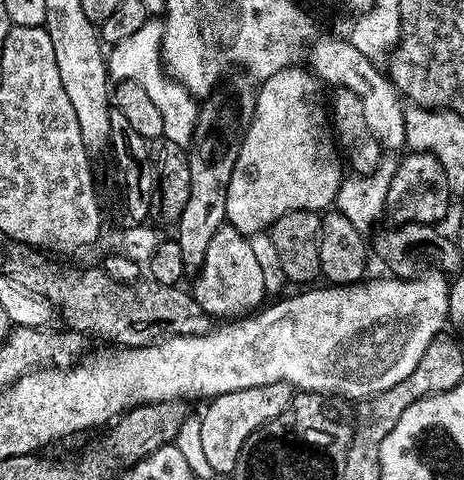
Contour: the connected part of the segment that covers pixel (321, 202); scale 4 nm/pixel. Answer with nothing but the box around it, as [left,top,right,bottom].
[226,65,344,237]

